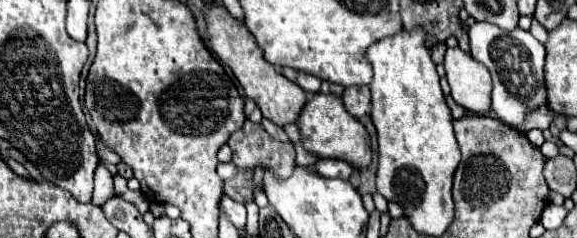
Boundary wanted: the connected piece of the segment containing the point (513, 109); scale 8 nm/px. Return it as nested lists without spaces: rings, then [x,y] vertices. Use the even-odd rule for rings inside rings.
[[[474,23],[468,29],[472,57],[486,65],[492,75],[492,113],[498,121],[518,127],[526,121],[528,113],[546,103],[546,83],[544,83],[544,45],[520,27],[504,31],[492,23]]]

